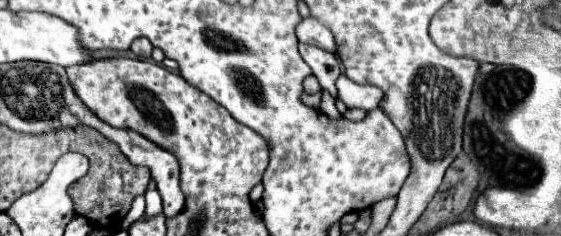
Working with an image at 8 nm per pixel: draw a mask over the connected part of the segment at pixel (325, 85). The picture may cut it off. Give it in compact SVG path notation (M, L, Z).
M300 43L300 55L310 65L312 75L318 79L320 87L336 97L336 79L340 77L340 59L334 53L328 53L318 47Z

